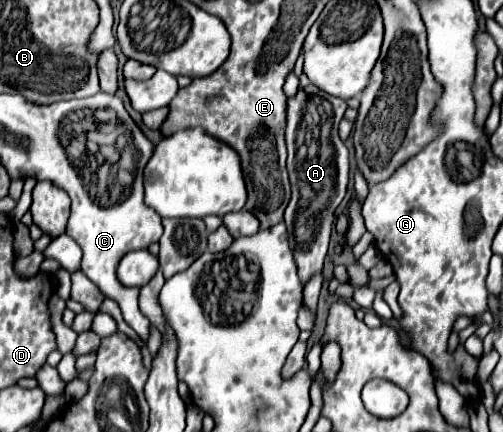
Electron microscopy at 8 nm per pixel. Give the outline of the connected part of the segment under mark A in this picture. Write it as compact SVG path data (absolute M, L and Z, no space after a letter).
M309 83L287 101L287 171L291 179L291 201L285 209L285 225L289 245L293 249L299 277L303 283L323 269L329 237L335 223L335 209L343 201L349 181L349 151L339 137L339 123L347 111L347 103L327 95Z

